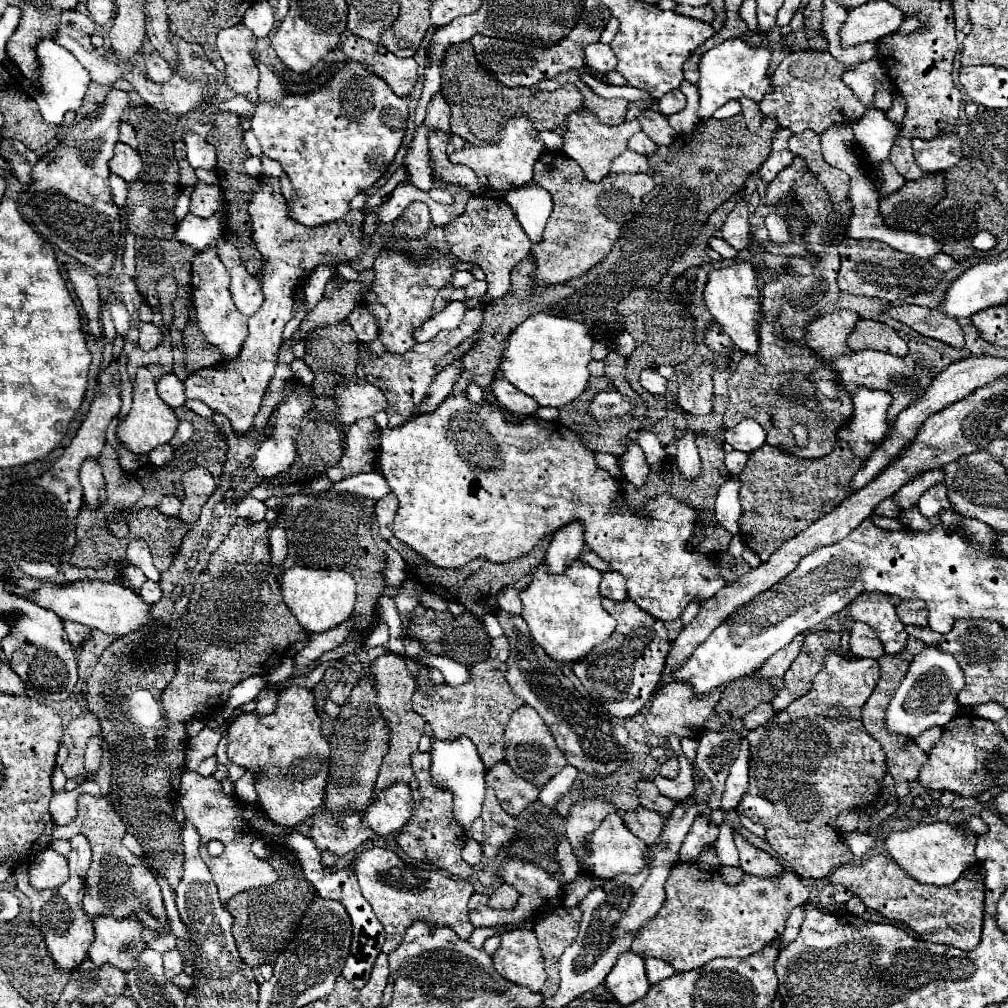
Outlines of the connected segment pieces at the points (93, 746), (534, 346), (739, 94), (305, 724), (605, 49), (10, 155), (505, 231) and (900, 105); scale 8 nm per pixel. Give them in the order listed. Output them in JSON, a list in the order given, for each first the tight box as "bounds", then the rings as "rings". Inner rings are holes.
[{"bounds":[85,738,101,770],"rings":[[[91,738],[85,750],[85,768],[89,770],[97,770],[99,768],[99,758],[101,758],[101,738]]]},{"bounds":[499,314,591,408],"rings":[[[549,314],[529,316],[529,320],[519,324],[509,336],[499,368],[505,380],[527,396],[535,398],[539,406],[559,408],[579,398],[587,388],[591,344],[591,334],[581,322]]]},{"bounds":[699,38,773,118],"rings":[[[739,38],[727,40],[715,48],[711,48],[699,64],[699,92],[701,92],[701,104],[699,104],[699,118],[711,118],[711,114],[723,106],[727,100],[737,100],[737,98],[751,98],[755,102],[761,102],[761,98],[765,96],[765,92],[773,92],[773,84],[771,78],[767,76],[769,70],[769,62],[773,60],[773,52],[769,50],[769,46],[757,44],[751,46]]]},{"bounds":[227,686,329,824],"rings":[[[303,686],[283,688],[279,692],[277,710],[269,716],[259,718],[255,714],[241,714],[231,724],[227,740],[229,740],[227,754],[233,764],[249,768],[251,772],[257,768],[263,772],[263,778],[255,780],[255,790],[257,790],[261,808],[275,824],[299,824],[323,806],[327,774],[329,774],[329,744],[321,734],[321,720],[315,712],[313,694],[309,688],[303,688]]]},{"bounds":[585,42,617,72],"rings":[[[595,42],[585,48],[585,64],[597,72],[611,72],[617,66],[617,56],[613,54],[611,46]]]},{"bounds":[1,138,39,184],"rings":[[[5,138],[1,142],[1,154],[13,166],[13,172],[15,172],[15,176],[17,176],[19,182],[23,182],[23,184],[31,184],[33,182],[31,170],[33,170],[33,166],[39,160],[37,152],[29,150],[25,144],[21,144],[17,140]]]},{"bounds":[445,196,531,302],"rings":[[[471,196],[465,206],[465,216],[459,216],[445,230],[447,244],[451,254],[461,262],[475,262],[486,274],[489,302],[503,297],[510,288],[511,268],[529,256],[531,240],[523,232],[517,216],[507,206],[505,200],[499,198],[481,198]]]},{"bounds":[887,92,905,128],"rings":[[[897,92],[895,98],[893,98],[893,106],[887,110],[887,118],[897,126],[901,128],[903,126],[903,118],[905,118],[905,100],[903,96]]]}]

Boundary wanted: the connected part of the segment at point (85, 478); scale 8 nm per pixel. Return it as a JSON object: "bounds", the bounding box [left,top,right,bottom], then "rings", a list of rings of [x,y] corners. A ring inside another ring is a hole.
{"bounds":[81,460,105,508],"rings":[[[85,460],[85,464],[81,466],[81,484],[87,506],[97,508],[101,500],[105,500],[105,480],[95,460]]]}

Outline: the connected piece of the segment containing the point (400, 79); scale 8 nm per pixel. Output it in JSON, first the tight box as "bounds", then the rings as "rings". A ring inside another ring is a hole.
{"bounds":[341,34,419,96],"rings":[[[353,34],[345,38],[341,50],[345,56],[361,60],[373,74],[385,78],[385,82],[397,96],[407,96],[419,78],[419,66],[413,58],[397,58],[391,52],[385,52],[385,48],[381,48],[379,44],[361,40]]]}

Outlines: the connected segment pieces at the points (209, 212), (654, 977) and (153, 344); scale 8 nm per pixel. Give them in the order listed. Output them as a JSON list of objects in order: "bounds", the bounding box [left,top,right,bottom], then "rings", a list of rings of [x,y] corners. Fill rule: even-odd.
[{"bounds":[189,184,225,218],"rings":[[[199,184],[191,194],[191,208],[189,210],[199,218],[211,218],[215,212],[221,210],[223,200],[225,200],[225,196],[219,186]]]},{"bounds":[645,958,675,984],"rings":[[[645,958],[645,970],[647,970],[649,984],[657,984],[675,974],[675,968],[669,962],[659,958]]]},{"bounds":[139,324,163,352],"rings":[[[139,324],[139,348],[149,352],[155,350],[159,344],[163,342],[163,334],[161,328],[157,328],[155,324]]]}]

